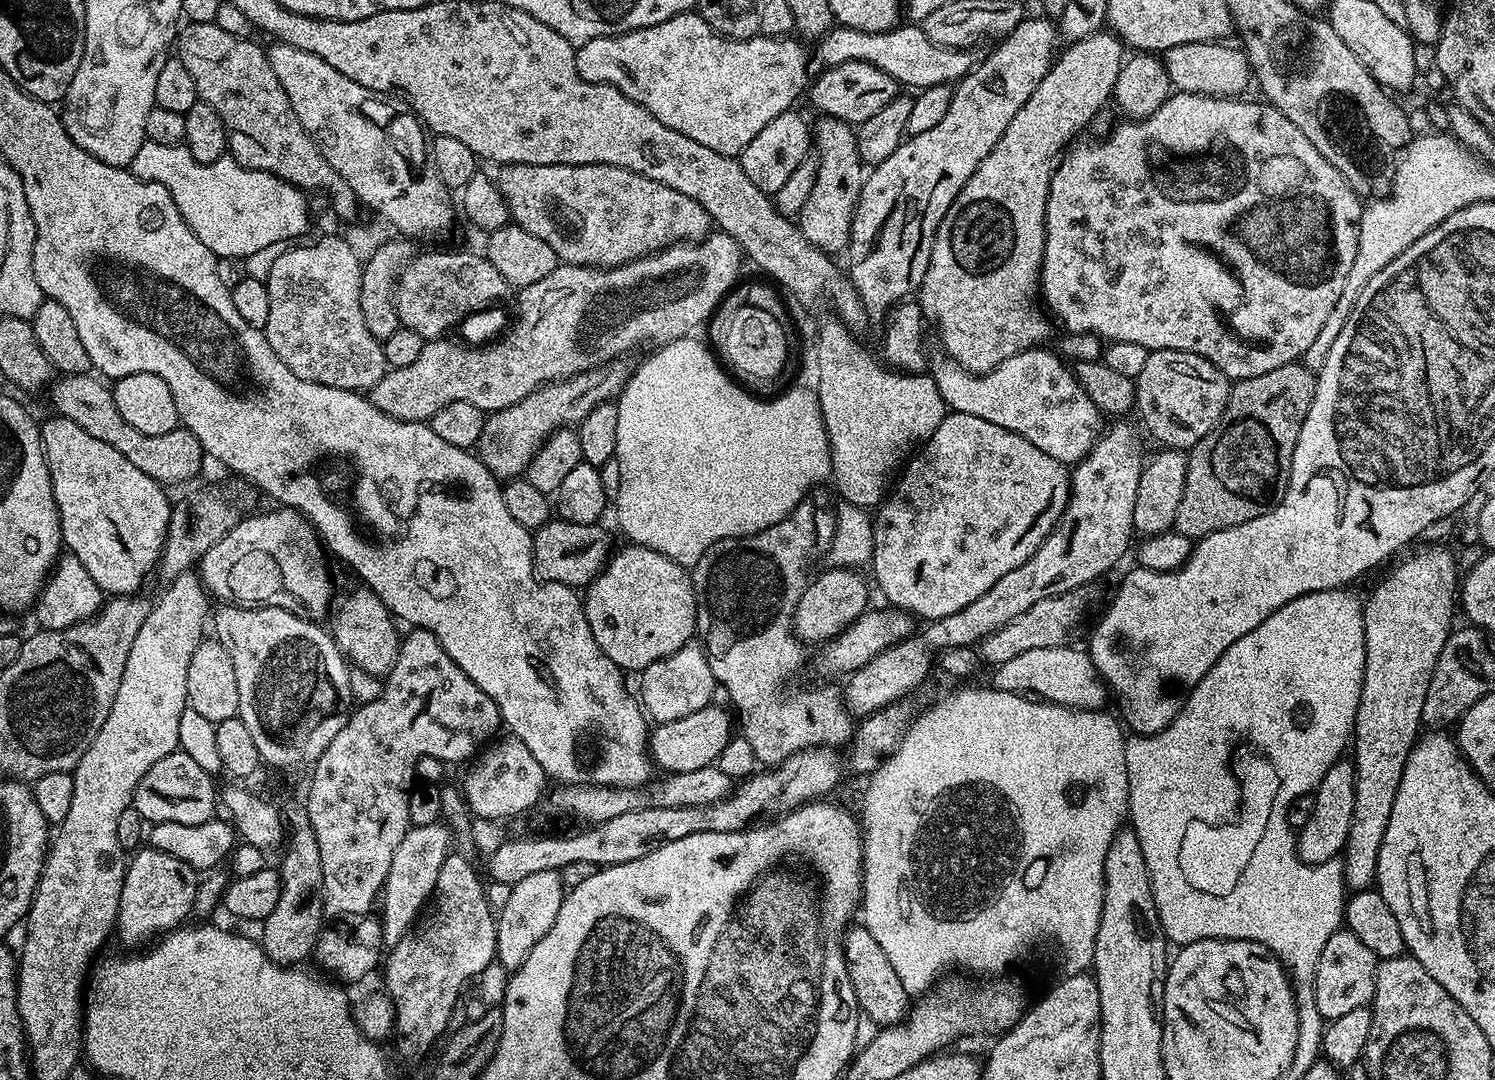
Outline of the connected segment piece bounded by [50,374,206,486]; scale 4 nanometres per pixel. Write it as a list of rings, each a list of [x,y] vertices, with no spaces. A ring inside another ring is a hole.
[[[61,375],[51,385],[51,392],[52,404],[56,407],[53,408],[55,415],[70,418],[70,422],[78,422],[78,426],[82,426],[86,434],[106,442],[106,446],[114,446],[114,450],[118,450],[122,458],[134,462],[134,466],[138,466],[142,474],[150,474],[150,478],[160,484],[171,486],[180,484],[183,480],[192,480],[199,474],[204,460],[206,461],[205,450],[198,438],[194,438],[194,434],[190,434],[183,426],[170,430],[170,434],[142,434],[142,430],[134,430],[134,426],[130,426],[130,422],[126,422],[126,418],[118,414],[111,387],[95,375]]]

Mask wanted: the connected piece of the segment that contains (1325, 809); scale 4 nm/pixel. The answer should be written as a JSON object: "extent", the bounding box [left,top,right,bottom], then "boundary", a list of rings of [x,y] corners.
{"extent":[1296,758,1356,864],"boundary":[[[1341,758],[1322,778],[1314,793],[1316,805],[1310,822],[1299,829],[1296,852],[1307,864],[1321,864],[1335,860],[1343,853],[1350,834],[1350,822],[1354,818],[1354,790],[1356,789],[1356,766],[1351,759]]]}

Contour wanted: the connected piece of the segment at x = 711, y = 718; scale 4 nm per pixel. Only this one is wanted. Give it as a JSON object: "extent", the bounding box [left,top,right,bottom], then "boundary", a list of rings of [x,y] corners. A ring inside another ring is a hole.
{"extent":[648,706,734,773],"boundary":[[[709,706],[690,714],[687,718],[678,718],[678,722],[656,724],[651,729],[648,750],[657,769],[665,773],[702,770],[702,766],[716,762],[734,736],[734,720],[727,716],[723,707]]]}

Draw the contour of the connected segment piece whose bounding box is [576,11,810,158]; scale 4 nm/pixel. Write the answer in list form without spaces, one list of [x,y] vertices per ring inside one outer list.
[[[690,11],[678,14],[674,18],[666,18],[666,22],[658,22],[658,26],[646,26],[633,32],[624,32],[621,36],[594,36],[590,42],[586,42],[576,48],[576,65],[578,66],[578,74],[582,74],[582,78],[586,82],[609,84],[618,90],[622,90],[622,94],[626,94],[626,98],[630,98],[634,102],[638,102],[638,106],[650,110],[650,114],[654,114],[654,118],[658,118],[658,122],[670,126],[670,130],[678,130],[678,134],[686,134],[686,138],[694,138],[694,142],[702,142],[702,146],[710,146],[710,150],[714,150],[718,154],[736,158],[739,157],[740,151],[771,120],[778,118],[778,114],[789,111],[795,105],[792,103],[803,92],[805,95],[806,89],[809,87],[808,56],[804,53],[803,46],[799,44],[801,41],[799,39],[796,39],[797,41],[792,39],[759,35],[751,36],[749,40],[731,40],[728,36],[720,36],[717,34],[706,23],[703,16],[697,14],[695,11]]]

